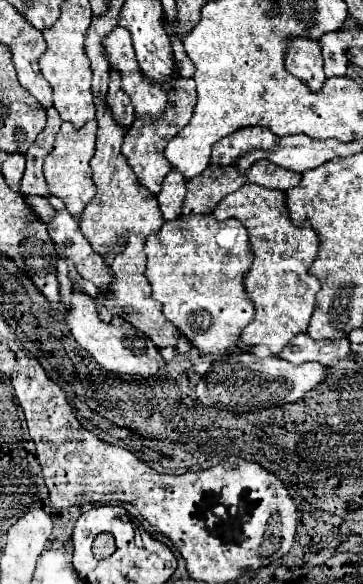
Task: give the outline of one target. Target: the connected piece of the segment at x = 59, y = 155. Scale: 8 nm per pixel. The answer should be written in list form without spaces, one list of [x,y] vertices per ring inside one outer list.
[[[92,119],[84,127],[70,127],[70,125],[72,123],[62,123],[60,131],[56,133],[54,147],[44,161],[44,177],[50,187],[50,193],[60,197],[66,203],[66,207],[74,215],[74,219],[80,219],[84,205],[96,195],[96,187],[94,187],[92,175],[90,175],[90,159],[94,155],[98,123],[96,123],[96,119]]]

